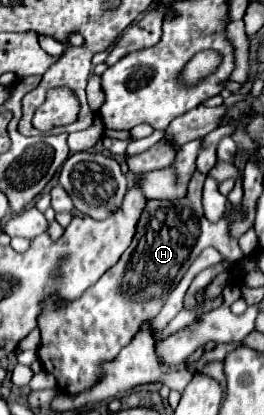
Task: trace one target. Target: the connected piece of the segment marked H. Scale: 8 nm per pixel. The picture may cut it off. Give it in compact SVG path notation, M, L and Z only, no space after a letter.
M196 171L190 179L188 195L184 199L178 199L178 201L150 199L146 209L142 211L142 217L138 221L136 235L134 235L130 247L124 251L124 255L120 257L120 261L114 267L110 267L92 287L88 287L88 291L84 291L84 295L80 299L68 301L68 305L64 309L54 309L54 301L58 297L52 297L46 303L42 315L38 317L38 327L42 331L38 357L44 365L44 369L56 377L60 391L80 393L80 391L88 389L96 381L100 363L114 359L120 353L120 349L124 347L124 343L128 345L132 341L140 323L150 321L160 313L168 293L178 285L178 281L182 279L182 275L192 265L192 261L200 255L202 249L214 247L226 257L236 255L238 243L234 239L230 239L226 221L212 223L204 217L204 209L202 209L204 179L206 179L206 175Z

